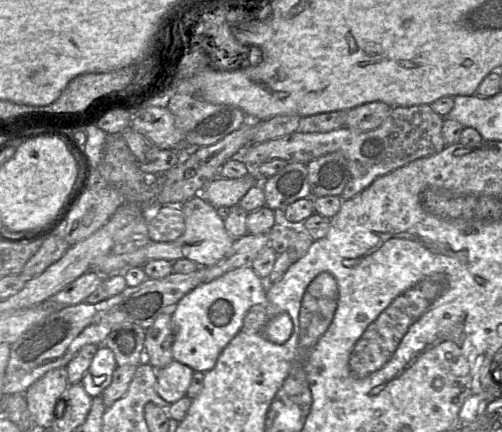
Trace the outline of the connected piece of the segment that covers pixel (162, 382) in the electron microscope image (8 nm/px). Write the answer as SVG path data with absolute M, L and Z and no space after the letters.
M173 360L168 366L157 371L156 390L158 395L170 404L186 396L194 370Z

